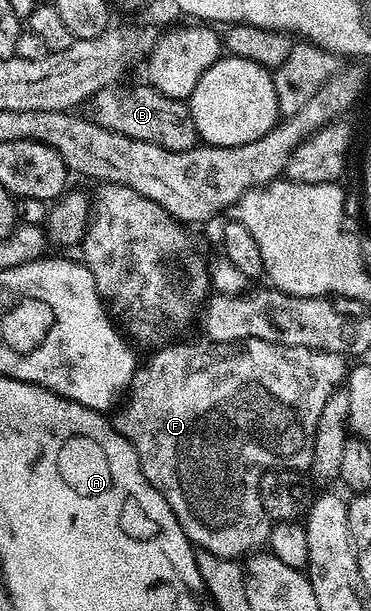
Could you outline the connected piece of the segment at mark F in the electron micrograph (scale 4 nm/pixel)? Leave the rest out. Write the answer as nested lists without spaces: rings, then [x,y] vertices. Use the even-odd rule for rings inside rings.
[[[237,340],[233,344],[213,344],[206,352],[197,344],[177,343],[173,342],[168,346],[156,349],[150,355],[153,357],[146,364],[144,361],[133,373],[129,390],[123,397],[123,403],[116,409],[117,417],[112,417],[111,423],[119,434],[123,434],[123,438],[127,438],[127,442],[131,442],[147,482],[151,482],[151,486],[155,486],[155,490],[159,490],[159,494],[163,494],[163,498],[167,498],[167,506],[171,506],[175,518],[179,518],[179,526],[183,526],[183,534],[187,534],[194,549],[210,552],[219,558],[228,560],[245,558],[264,549],[269,543],[271,521],[268,514],[265,513],[260,496],[262,473],[279,468],[305,470],[312,465],[315,430],[319,426],[319,414],[323,411],[327,398],[331,398],[333,391],[346,383],[347,360],[346,357],[339,354],[320,352],[310,348],[296,348],[266,340]]]

